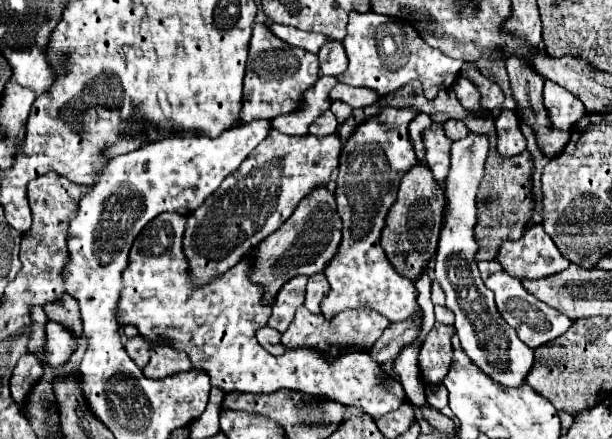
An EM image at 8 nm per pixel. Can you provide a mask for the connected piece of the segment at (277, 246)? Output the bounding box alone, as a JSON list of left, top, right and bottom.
[250,191,342,305]

